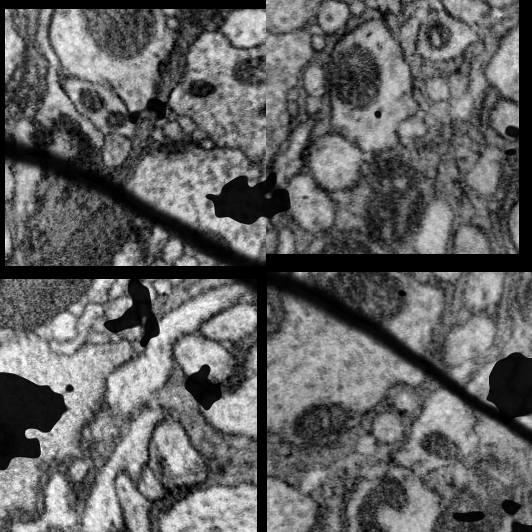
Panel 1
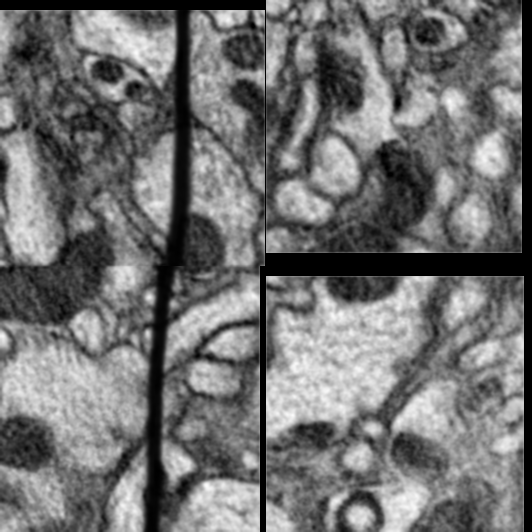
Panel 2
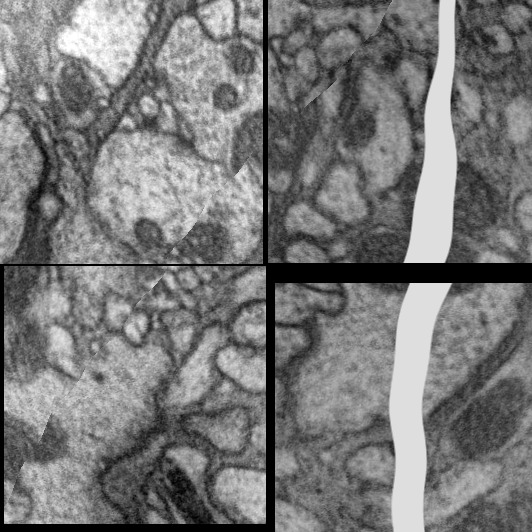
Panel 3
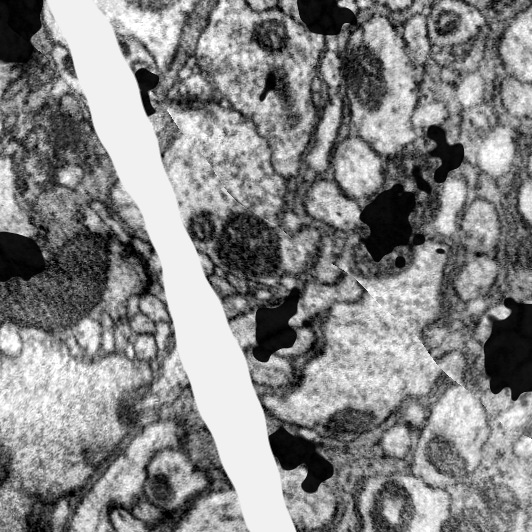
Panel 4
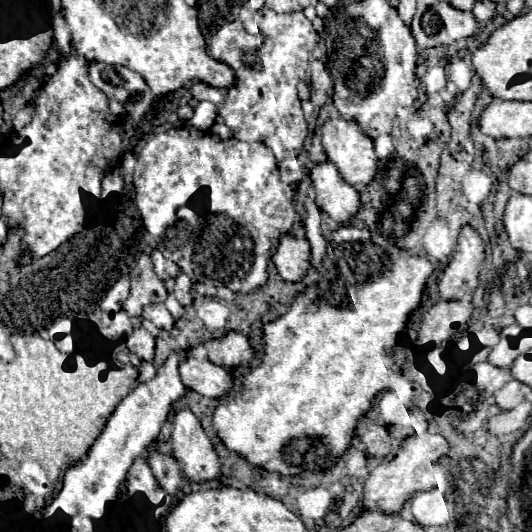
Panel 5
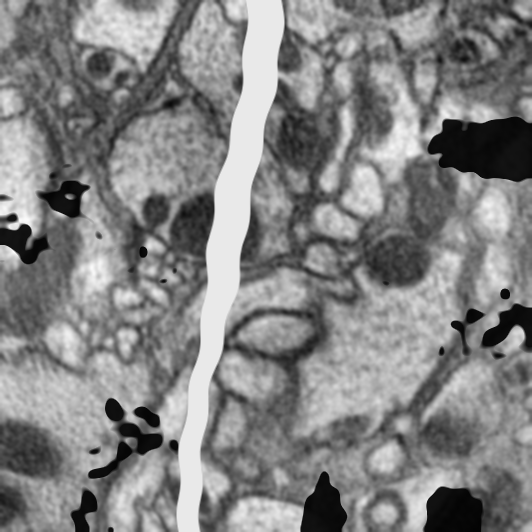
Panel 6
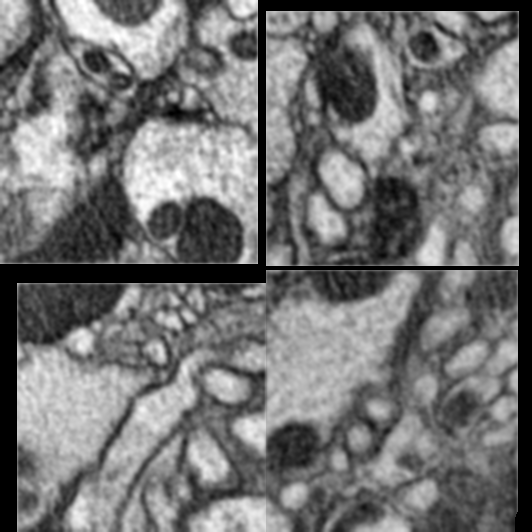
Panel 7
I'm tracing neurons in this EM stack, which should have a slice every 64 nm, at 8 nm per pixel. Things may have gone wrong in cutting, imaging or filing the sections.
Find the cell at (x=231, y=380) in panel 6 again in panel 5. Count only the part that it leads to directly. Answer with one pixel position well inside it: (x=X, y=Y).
(x=206, y=378)

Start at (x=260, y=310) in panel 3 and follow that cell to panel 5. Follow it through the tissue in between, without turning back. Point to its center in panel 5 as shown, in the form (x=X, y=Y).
(x=232, y=349)

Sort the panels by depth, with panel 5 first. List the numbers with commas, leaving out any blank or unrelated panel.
5, 7, 1, 4, 2, 6, 3

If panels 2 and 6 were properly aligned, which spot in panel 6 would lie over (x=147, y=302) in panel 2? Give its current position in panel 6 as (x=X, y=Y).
(x=118, y=300)

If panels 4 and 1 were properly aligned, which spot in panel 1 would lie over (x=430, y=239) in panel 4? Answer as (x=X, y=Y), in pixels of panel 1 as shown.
(x=430, y=277)

